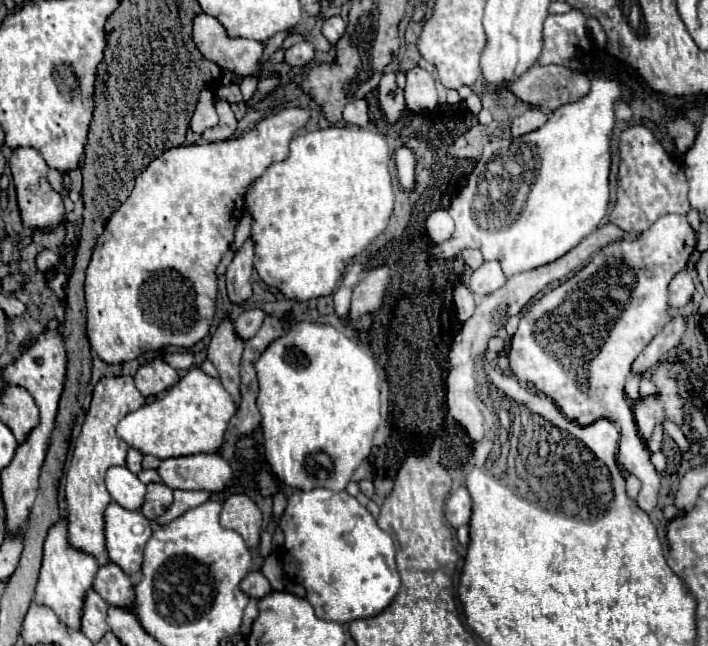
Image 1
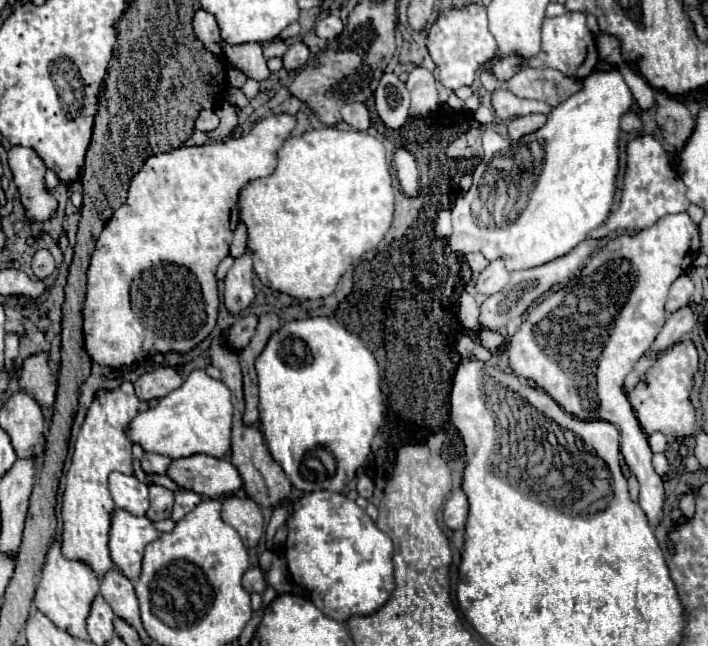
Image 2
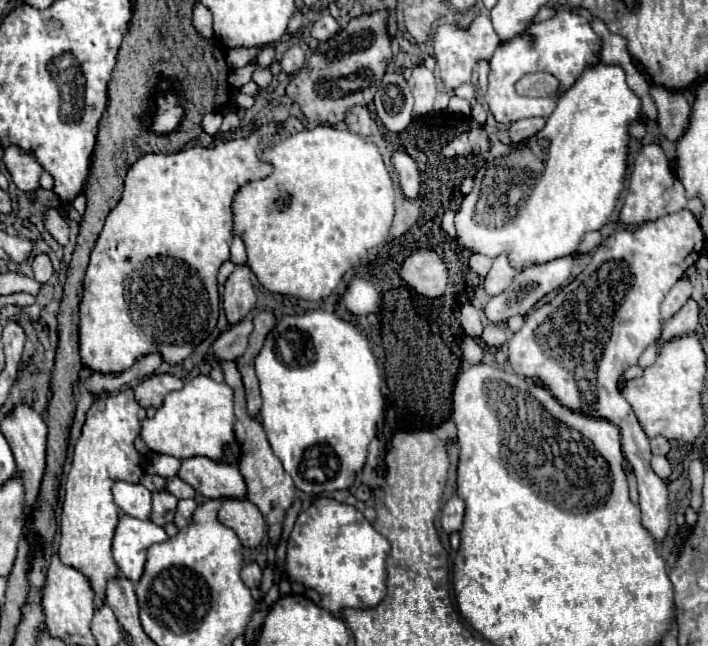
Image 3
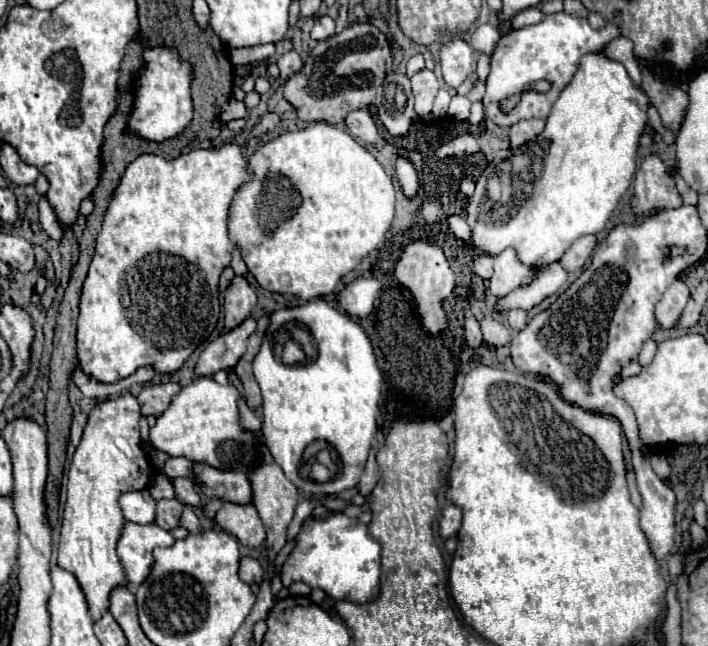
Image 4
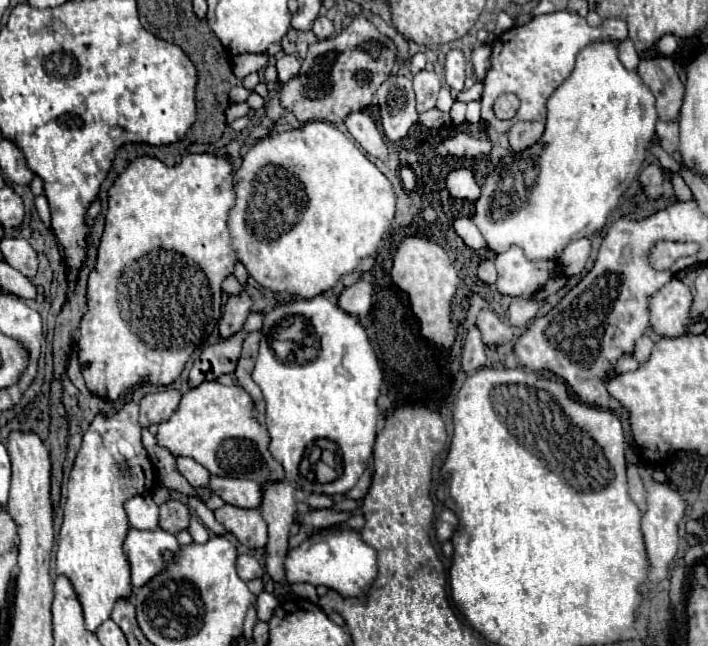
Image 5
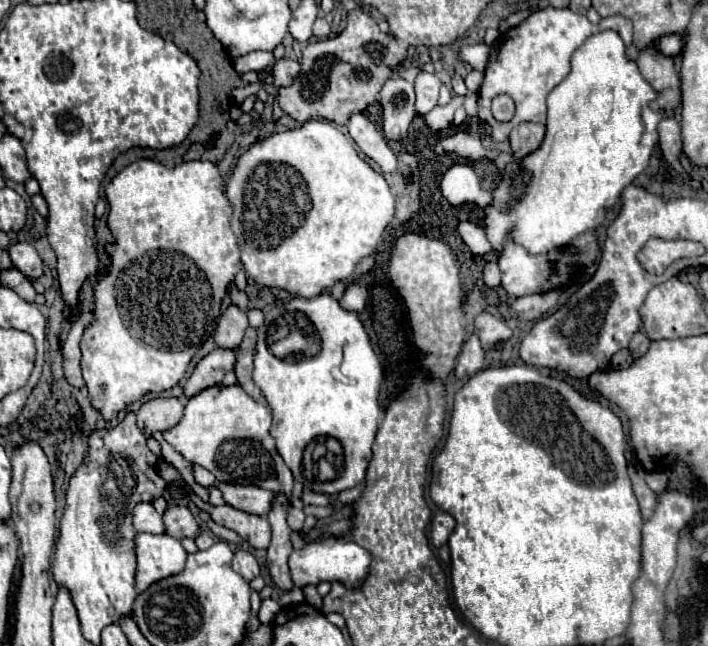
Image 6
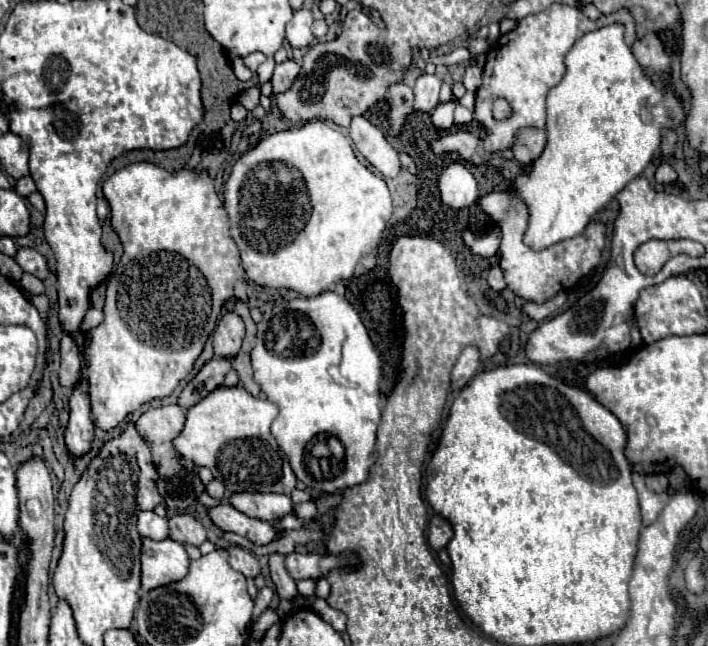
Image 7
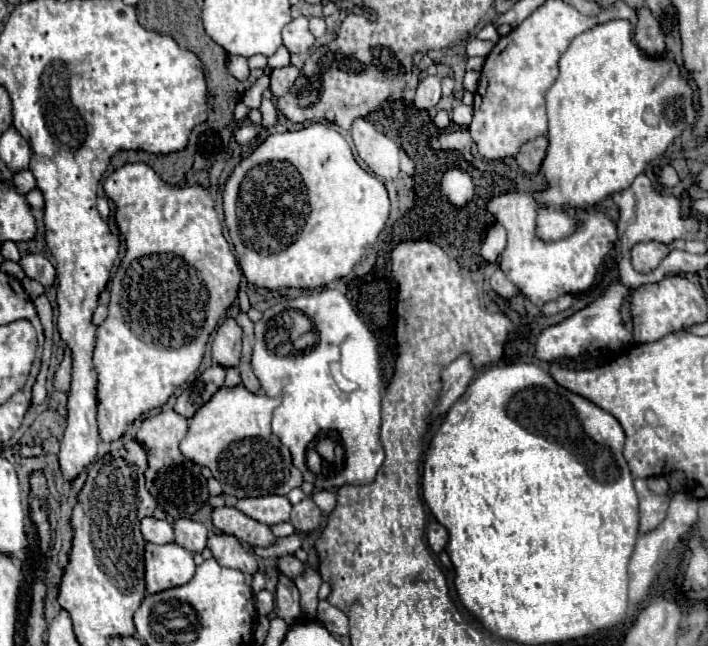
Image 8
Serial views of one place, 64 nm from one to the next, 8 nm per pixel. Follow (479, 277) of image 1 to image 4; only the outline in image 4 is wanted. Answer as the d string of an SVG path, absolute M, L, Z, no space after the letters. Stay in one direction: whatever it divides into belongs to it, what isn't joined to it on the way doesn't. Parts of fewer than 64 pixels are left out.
M504 250L494 258L494 274L488 280L488 290L494 296L506 296L512 288L532 280L532 266L524 266L516 260L514 250Z

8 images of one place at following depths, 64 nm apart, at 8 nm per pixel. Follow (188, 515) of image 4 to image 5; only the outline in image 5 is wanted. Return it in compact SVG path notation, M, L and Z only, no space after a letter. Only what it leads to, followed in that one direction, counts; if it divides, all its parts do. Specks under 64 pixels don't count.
M192 514L192 516L190 516L190 524L188 524L188 532L190 532L190 536L194 538L194 542L198 542L198 544L208 542L210 532L206 532L206 530L208 530L208 528L200 522L200 518L198 518L196 514Z

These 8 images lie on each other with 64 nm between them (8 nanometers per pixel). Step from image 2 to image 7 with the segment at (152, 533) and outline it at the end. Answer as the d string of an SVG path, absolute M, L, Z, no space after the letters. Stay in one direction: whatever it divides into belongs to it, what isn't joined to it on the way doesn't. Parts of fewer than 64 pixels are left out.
M142 538L142 592L150 592L152 588L158 588L160 584L170 584L172 580L182 580L188 574L188 560L190 558L186 554L186 548L172 538Z

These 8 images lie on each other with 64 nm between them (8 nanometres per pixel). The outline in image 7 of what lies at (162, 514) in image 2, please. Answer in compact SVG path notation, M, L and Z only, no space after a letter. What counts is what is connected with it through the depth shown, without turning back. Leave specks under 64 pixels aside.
M174 514L168 518L170 538L180 544L200 546L206 540L204 526L192 514Z

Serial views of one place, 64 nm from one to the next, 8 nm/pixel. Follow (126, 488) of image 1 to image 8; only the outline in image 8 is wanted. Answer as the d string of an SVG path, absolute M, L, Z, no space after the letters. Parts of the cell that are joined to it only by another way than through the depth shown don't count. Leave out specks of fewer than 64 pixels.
M146 516L140 522L140 532L142 532L142 536L144 536L146 542L154 542L154 544L174 542L172 526L166 520L158 520L158 518Z

